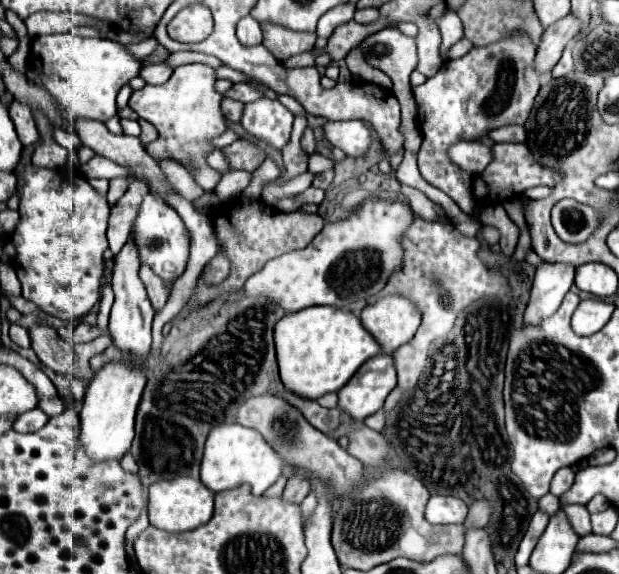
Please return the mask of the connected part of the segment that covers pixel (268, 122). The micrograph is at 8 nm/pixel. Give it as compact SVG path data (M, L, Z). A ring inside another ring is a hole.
M261 98L261 100L245 104L241 126L249 134L281 150L289 142L293 114L279 100Z

